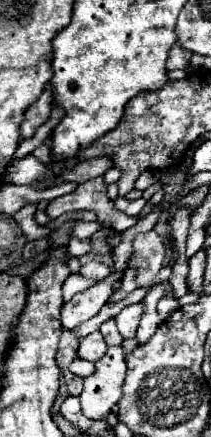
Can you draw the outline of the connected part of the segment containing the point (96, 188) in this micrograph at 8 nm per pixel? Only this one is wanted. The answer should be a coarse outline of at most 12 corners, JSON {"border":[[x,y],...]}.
{"border":[[104,176],[50,200],[46,214],[92,210],[102,226],[124,232],[138,222],[116,210]]}

